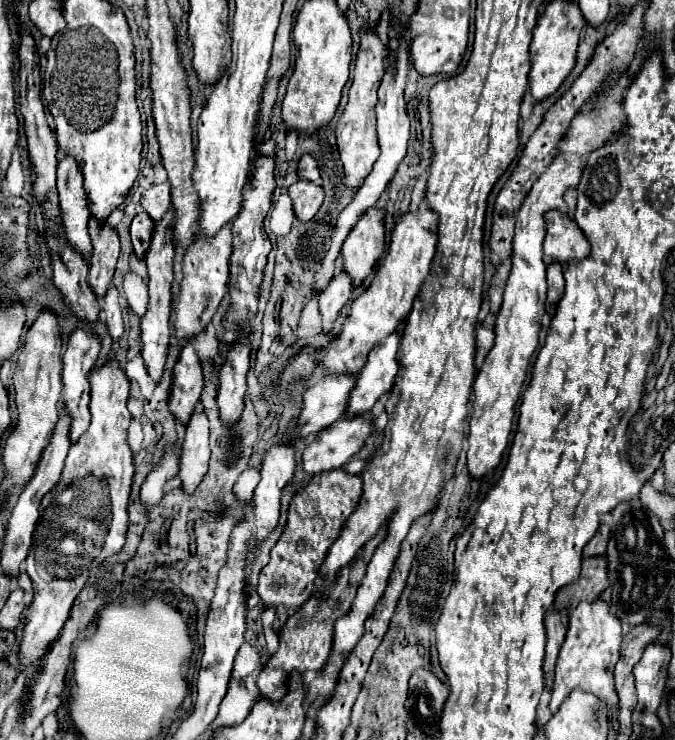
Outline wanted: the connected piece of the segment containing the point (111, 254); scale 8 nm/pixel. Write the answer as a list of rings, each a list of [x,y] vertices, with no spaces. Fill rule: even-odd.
[[[90,218],[88,232],[94,246],[90,272],[88,272],[88,286],[92,288],[96,298],[102,298],[106,296],[112,284],[112,276],[114,276],[114,268],[116,268],[116,260],[120,252],[120,240],[112,228],[100,226],[94,218]]]

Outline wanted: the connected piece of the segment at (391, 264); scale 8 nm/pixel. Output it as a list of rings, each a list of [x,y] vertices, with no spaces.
[[[420,202],[416,212],[408,210],[406,214],[400,216],[390,234],[388,254],[382,260],[382,266],[376,270],[370,288],[352,302],[350,314],[344,320],[340,336],[334,338],[322,352],[314,352],[312,348],[298,352],[280,376],[282,388],[288,388],[288,384],[292,384],[294,380],[312,376],[312,370],[316,370],[316,366],[320,364],[326,364],[328,372],[332,374],[360,372],[360,368],[366,364],[368,352],[378,342],[382,342],[382,338],[394,334],[404,324],[404,318],[412,308],[412,300],[416,298],[420,286],[428,276],[428,268],[436,248],[436,220],[438,220],[436,212],[432,212],[432,208],[428,208],[426,202]]]

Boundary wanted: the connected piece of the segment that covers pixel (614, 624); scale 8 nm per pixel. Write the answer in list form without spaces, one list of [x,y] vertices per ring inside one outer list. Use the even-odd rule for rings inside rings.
[[[594,600],[594,602],[580,602],[572,612],[570,612],[570,624],[566,632],[566,640],[560,648],[558,662],[556,662],[556,672],[554,672],[554,686],[552,686],[552,700],[550,700],[550,710],[552,714],[564,698],[574,690],[582,688],[584,692],[594,694],[600,702],[604,702],[610,710],[616,708],[618,696],[614,690],[614,676],[612,670],[616,666],[616,660],[620,656],[620,620],[612,612],[612,606],[606,604],[604,600]]]

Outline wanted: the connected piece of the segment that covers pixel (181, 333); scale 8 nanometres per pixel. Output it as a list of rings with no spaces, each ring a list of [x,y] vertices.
[[[226,224],[214,238],[200,236],[196,242],[186,250],[182,260],[182,282],[180,282],[180,294],[176,300],[176,320],[174,320],[174,336],[182,342],[188,340],[208,328],[212,322],[212,316],[216,314],[220,302],[226,296],[226,284],[228,284],[228,260],[232,254],[232,232],[230,224]]]

